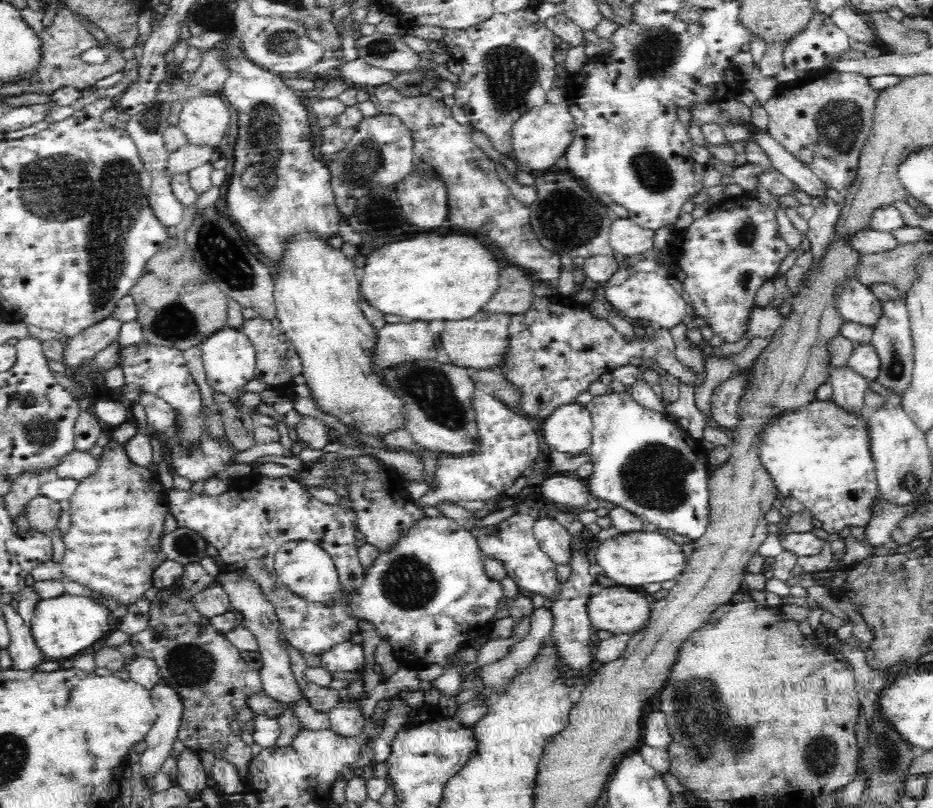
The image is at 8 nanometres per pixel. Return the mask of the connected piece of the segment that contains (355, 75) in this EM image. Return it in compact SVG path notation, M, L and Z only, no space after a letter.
M362 60L342 62L336 68L339 68L338 77L346 78L351 85L354 83L366 85L370 90L382 84L388 85L396 76L390 70L369 65Z

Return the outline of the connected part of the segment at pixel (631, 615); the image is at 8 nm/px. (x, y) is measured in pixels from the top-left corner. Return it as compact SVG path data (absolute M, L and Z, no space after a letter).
M600 584L590 596L585 612L593 631L605 630L616 637L631 636L648 622L648 596L638 589Z

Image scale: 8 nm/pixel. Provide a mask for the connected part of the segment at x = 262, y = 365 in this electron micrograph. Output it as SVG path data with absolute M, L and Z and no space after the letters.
M260 317L248 319L240 329L250 339L257 354L254 378L265 382L268 384L268 388L273 388L279 393L283 392L288 384L293 384L293 376L301 374L304 368L300 356L289 338L280 329L274 328L270 320Z

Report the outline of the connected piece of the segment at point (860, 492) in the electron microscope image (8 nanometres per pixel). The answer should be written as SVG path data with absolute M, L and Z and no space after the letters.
M817 398L812 402L806 403L802 407L796 407L794 409L785 409L777 417L768 419L762 426L761 430L757 434L757 458L760 460L764 469L768 471L770 477L772 477L773 484L776 485L777 491L783 494L785 497L798 498L805 508L812 513L814 520L822 522L822 527L831 537L837 537L838 534L844 530L844 528L852 528L852 526L860 526L864 528L870 518L872 518L872 508L874 508L874 502L879 498L879 490L877 487L877 478L875 475L875 464L872 458L872 451L869 448L868 438L868 405L863 408L862 417L856 418L856 416L849 416L844 412L844 409L833 404L832 398L824 401L820 401Z

